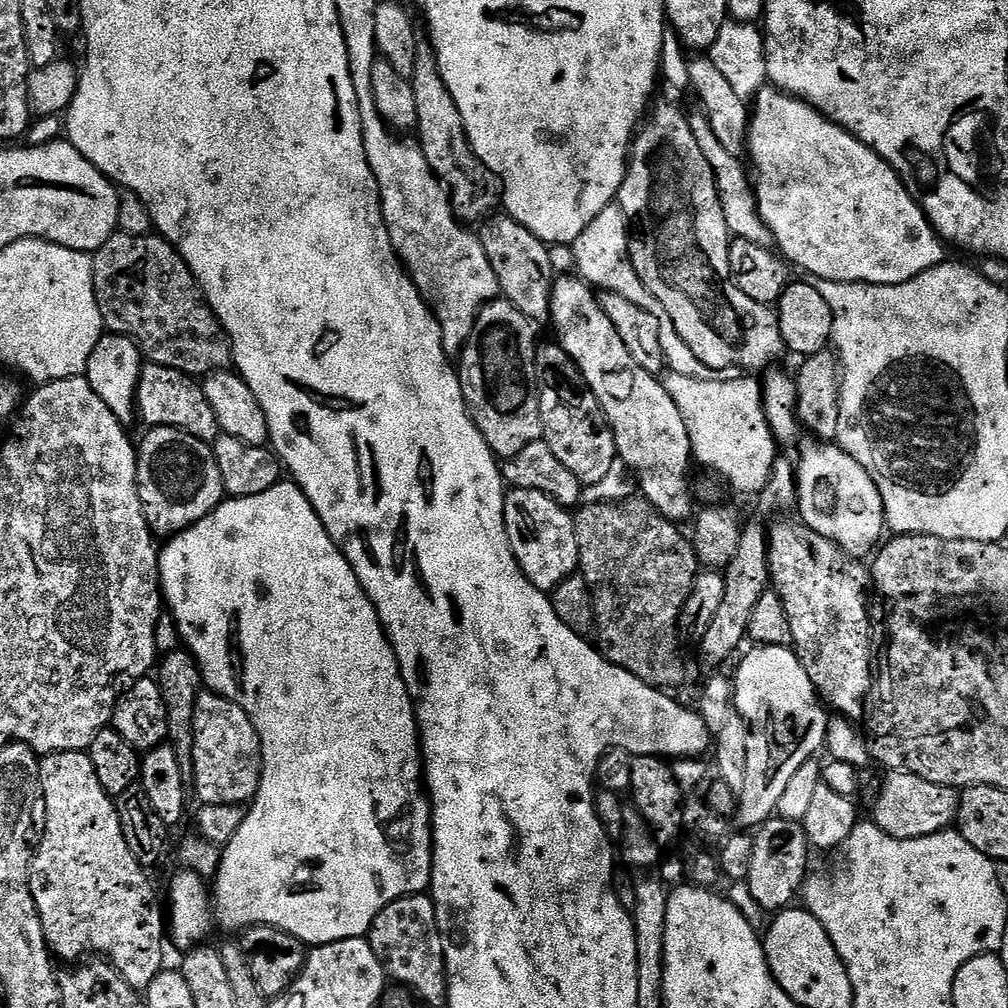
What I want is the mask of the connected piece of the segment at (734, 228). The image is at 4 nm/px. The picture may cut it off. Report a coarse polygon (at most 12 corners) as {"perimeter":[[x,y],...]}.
{"perimeter":[[703,111],[689,115],[714,170],[729,233],[763,248],[762,222],[751,177],[719,141]]}

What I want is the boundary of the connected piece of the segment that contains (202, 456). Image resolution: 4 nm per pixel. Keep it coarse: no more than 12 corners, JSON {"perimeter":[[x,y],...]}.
{"perimeter":[[148,428],[136,454],[153,533],[171,538],[226,499],[213,445]]}

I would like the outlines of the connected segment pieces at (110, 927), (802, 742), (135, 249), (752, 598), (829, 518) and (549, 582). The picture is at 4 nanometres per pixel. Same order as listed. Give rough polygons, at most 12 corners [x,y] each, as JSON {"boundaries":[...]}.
{"boundaries":[[[87,751],[40,761],[51,955],[165,967],[166,916]],[[752,646],[734,676],[746,782],[735,823],[777,815],[830,719],[792,648]],[[159,234],[92,256],[105,329],[147,363],[225,371],[232,343]],[[744,524],[723,569],[726,588],[698,642],[716,668],[745,643],[754,605],[770,590],[768,528]],[[808,438],[799,519],[847,556],[886,532],[880,491],[836,442]],[[533,488],[504,498],[522,574],[551,594],[580,567],[569,509]]]}

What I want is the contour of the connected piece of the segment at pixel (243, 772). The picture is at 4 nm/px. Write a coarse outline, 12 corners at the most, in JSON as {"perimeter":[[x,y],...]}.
{"perimeter":[[201,691],[194,710],[200,804],[255,800],[264,768],[242,706]]}

